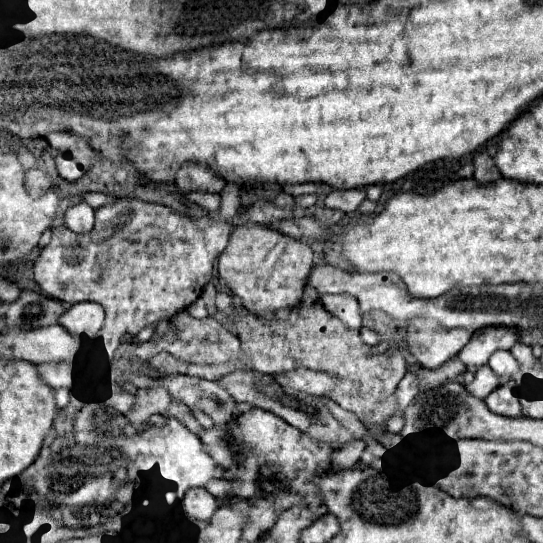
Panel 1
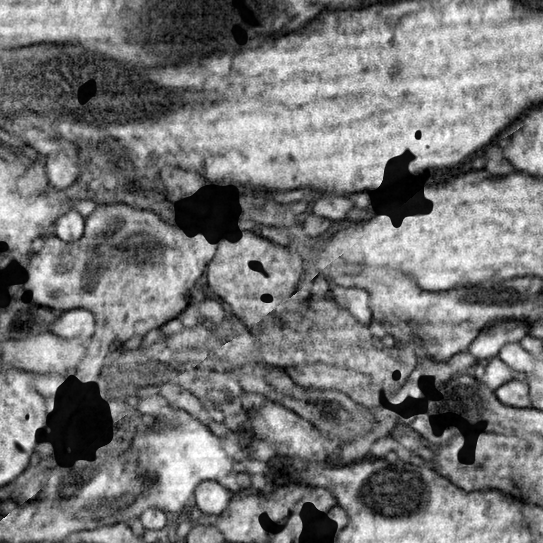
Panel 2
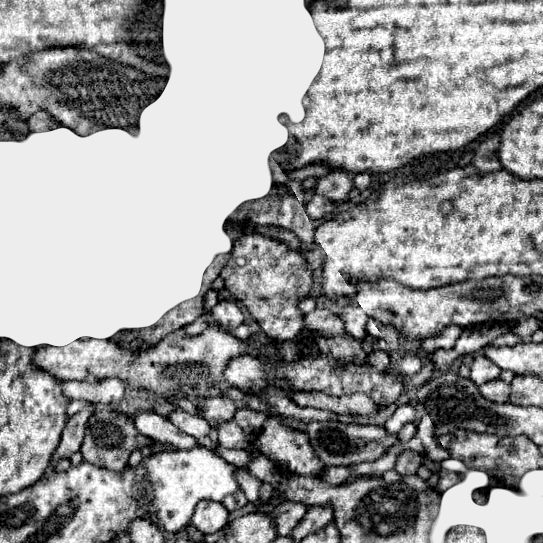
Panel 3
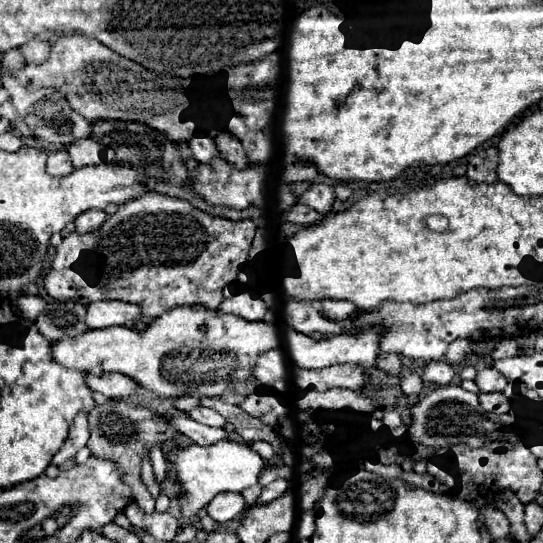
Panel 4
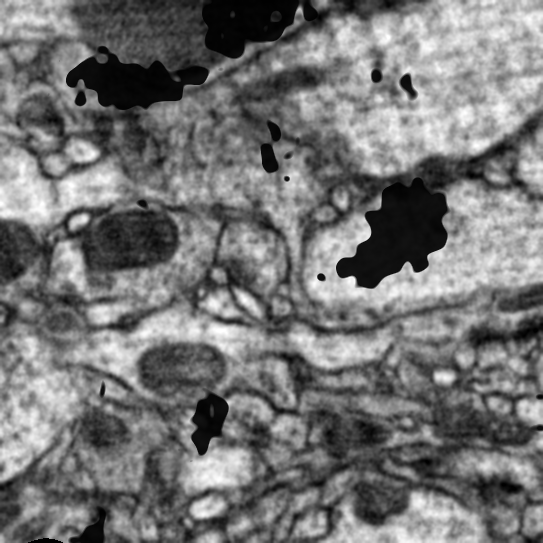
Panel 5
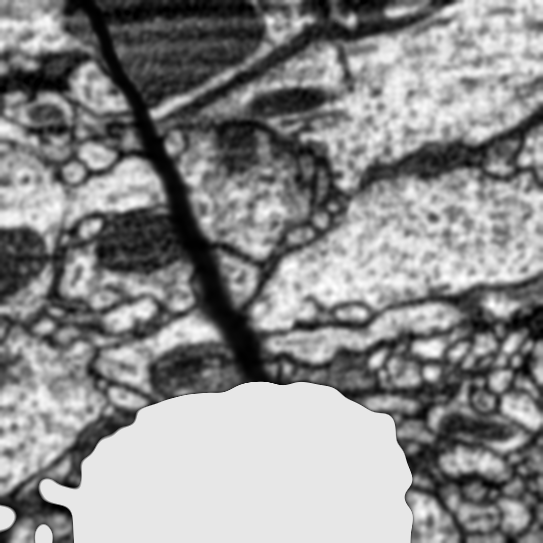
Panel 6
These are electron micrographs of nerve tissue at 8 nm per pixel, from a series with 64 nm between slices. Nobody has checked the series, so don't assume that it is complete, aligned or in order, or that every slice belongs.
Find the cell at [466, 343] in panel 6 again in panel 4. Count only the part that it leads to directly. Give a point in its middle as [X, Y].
[458, 354]

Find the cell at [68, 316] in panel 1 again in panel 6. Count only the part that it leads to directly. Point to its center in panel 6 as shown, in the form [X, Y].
[132, 316]

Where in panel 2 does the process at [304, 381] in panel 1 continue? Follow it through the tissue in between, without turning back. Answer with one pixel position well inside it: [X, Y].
[316, 377]

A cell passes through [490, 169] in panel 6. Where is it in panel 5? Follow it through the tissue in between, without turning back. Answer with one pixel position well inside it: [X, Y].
[499, 169]

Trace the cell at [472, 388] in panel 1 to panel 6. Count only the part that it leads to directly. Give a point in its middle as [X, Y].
[499, 380]

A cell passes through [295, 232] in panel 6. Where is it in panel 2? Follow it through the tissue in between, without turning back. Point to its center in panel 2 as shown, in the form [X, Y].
[314, 227]

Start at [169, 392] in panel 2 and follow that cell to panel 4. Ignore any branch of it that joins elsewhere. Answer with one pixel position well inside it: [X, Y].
[205, 415]

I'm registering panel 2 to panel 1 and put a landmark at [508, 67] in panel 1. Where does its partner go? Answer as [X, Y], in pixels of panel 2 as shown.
[497, 75]

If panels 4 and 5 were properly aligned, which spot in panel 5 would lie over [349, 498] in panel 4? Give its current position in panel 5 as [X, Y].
[363, 498]

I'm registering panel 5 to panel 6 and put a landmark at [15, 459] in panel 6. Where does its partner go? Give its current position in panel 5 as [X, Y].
[10, 449]

